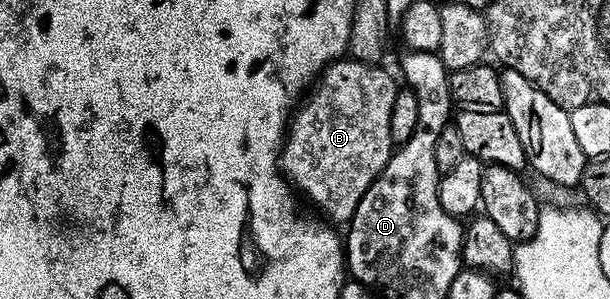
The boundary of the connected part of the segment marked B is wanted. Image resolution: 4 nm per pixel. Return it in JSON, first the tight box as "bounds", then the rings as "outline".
{"bounds":[281,58,397,221],"outline":[[[340,58],[323,69],[317,80],[317,87],[306,93],[307,104],[300,103],[294,109],[283,141],[281,171],[300,193],[303,191],[324,212],[322,215],[328,221],[350,221],[353,210],[357,210],[357,202],[361,202],[365,190],[369,190],[371,183],[390,162],[393,145],[389,134],[389,114],[393,114],[393,98],[396,91],[397,80],[395,84],[394,78],[383,66]]]}

